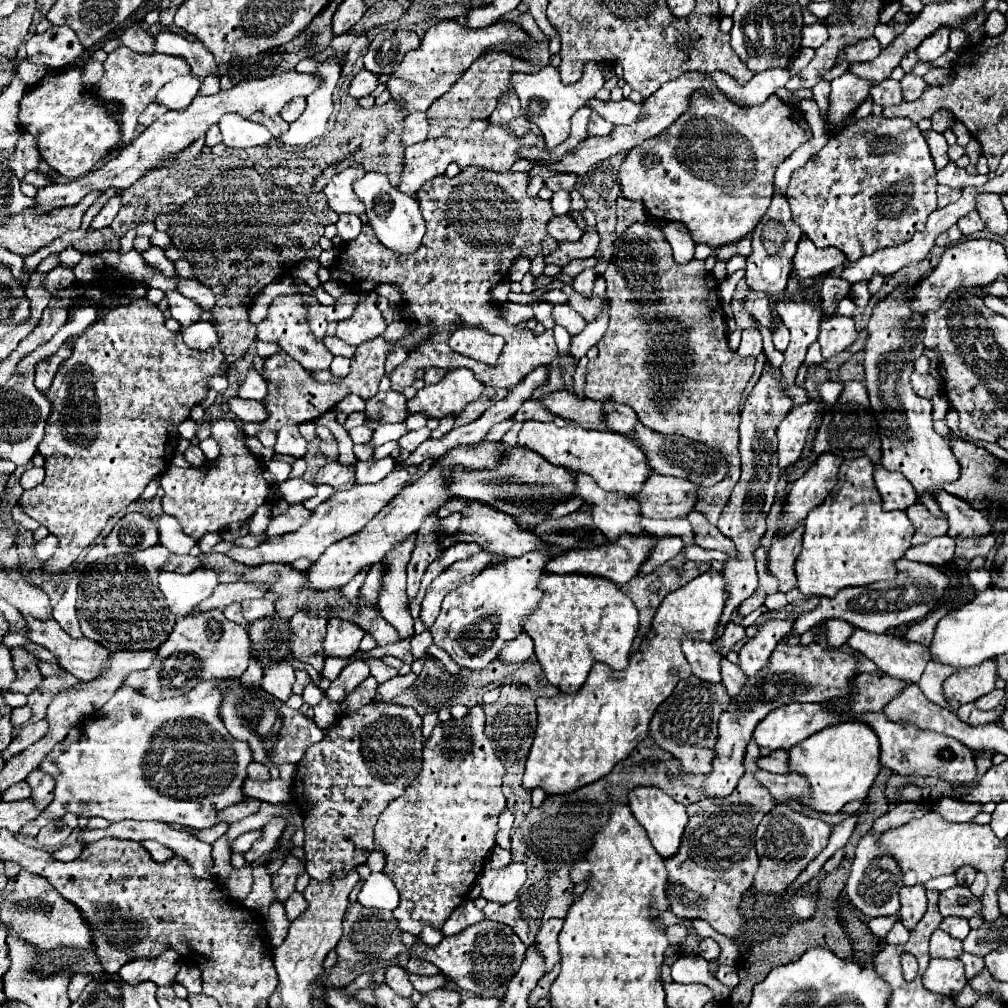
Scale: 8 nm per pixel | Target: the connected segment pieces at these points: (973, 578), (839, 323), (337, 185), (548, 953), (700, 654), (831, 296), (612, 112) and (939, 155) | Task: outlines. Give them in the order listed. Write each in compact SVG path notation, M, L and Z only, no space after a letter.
M990 552L988 558L986 558L983 569L967 572L969 582L977 592L984 591L991 586L992 558L994 558L994 552Z
M834 314L830 320L824 320L820 324L820 334L818 334L818 342L822 346L824 360L846 350L856 338L858 338L858 332L854 328L852 318Z
M346 168L342 172L338 172L330 182L328 186L324 188L324 194L328 198L328 204L330 208L336 212L336 214L344 214L344 212L350 212L350 214L362 214L364 212L364 204L362 200L356 196L352 184L362 178L366 172L362 168Z
M550 918L542 924L540 932L536 934L536 946L542 950L544 960L546 960L546 968L552 970L558 960L560 960L560 946L558 946L558 934L562 930L564 920L560 918Z
M684 640L682 652L686 654L686 660L690 662L694 676L712 684L720 682L720 658L722 656L714 652L714 648L708 642Z
M828 276L822 284L822 290L820 290L820 298L822 298L822 304L824 304L824 312L836 312L838 308L838 302L848 296L852 284L846 282L844 278L840 276Z
M592 98L586 102L586 106L592 108L594 112L598 112L604 120L608 120L612 124L632 124L640 118L640 104L634 104L628 98L624 98L620 102L614 102L614 100L602 102L602 100Z
M926 130L926 132L922 132L922 134L924 134L924 138L926 138L928 146L930 146L934 164L936 164L936 168L940 170L942 166L948 164L948 142L946 142L946 138L944 138L942 134L938 134L938 132L934 132L934 130Z

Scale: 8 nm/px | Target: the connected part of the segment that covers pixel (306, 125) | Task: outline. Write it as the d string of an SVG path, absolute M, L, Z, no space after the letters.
M336 62L324 64L316 74L318 76L322 74L322 80L324 80L322 86L306 98L308 106L302 112L302 116L290 124L290 130L286 134L278 138L288 146L306 146L308 142L320 138L326 132L326 124L334 108L332 92L340 78L340 66Z

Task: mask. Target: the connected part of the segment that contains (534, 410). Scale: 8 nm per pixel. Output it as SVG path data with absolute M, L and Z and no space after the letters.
M524 400L524 404L520 406L520 410L512 416L514 422L524 422L524 420L540 420L540 422L554 422L554 414L546 412L546 408L542 408L542 404L538 404L538 400Z

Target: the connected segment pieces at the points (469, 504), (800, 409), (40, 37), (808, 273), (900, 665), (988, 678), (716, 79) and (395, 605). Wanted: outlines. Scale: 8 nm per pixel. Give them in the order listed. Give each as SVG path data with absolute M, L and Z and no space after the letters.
M466 498L450 500L450 504L446 504L446 508L442 508L440 518L448 516L450 512L466 512L466 516L462 520L462 532L464 534L478 534L477 543L488 552L504 552L506 556L522 556L522 552L526 552L526 550L530 552L530 550L538 548L538 544L544 544L532 532L518 528L510 514L498 512L496 508L490 508L490 506L482 506L474 500L466 500Z
M808 402L804 406L794 406L782 424L776 430L778 438L778 468L786 470L800 458L800 452L806 444L808 428L812 426L814 418L818 416L820 404Z
M52 26L44 34L34 34L26 42L26 50L32 64L62 68L82 54L82 44L68 26Z
M800 240L792 260L792 276L804 284L808 278L826 274L842 264L846 264L846 256L838 248L818 248L810 240Z
M856 628L848 644L888 676L906 682L918 682L930 662L930 650L926 646L892 634L874 634Z
M986 660L978 668L968 668L966 672L954 672L944 682L944 696L952 704L966 704L978 700L982 694L992 692L998 680L996 660Z
M766 68L762 72L758 72L752 80L748 80L746 84L738 84L738 80L734 80L730 74L726 72L710 72L706 74L712 84L726 94L730 100L734 100L736 104L744 106L744 108L752 108L756 104L762 104L768 96L772 96L778 88L786 86L786 82L790 80L790 70L788 68Z
M414 538L406 540L406 544L400 544L394 552L390 552L390 556L386 556L386 560L390 560L390 572L386 576L386 592L382 592L380 612L382 612L382 618L400 632L400 638L406 638L414 632L414 620L406 608L406 564L410 560L412 550L414 550Z

